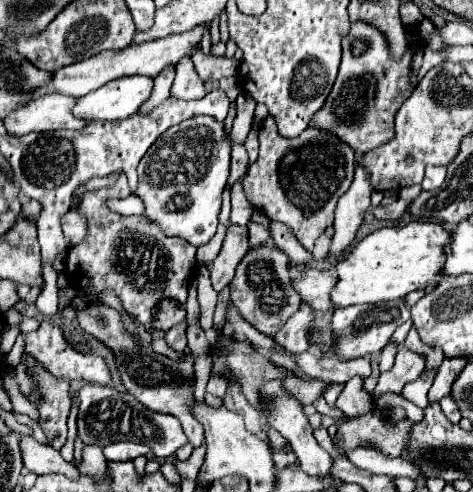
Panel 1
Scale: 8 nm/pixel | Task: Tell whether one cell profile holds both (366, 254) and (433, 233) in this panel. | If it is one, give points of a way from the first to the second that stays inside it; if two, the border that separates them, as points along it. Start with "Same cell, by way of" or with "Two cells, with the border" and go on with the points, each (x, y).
Same cell, by way of (403, 258)

